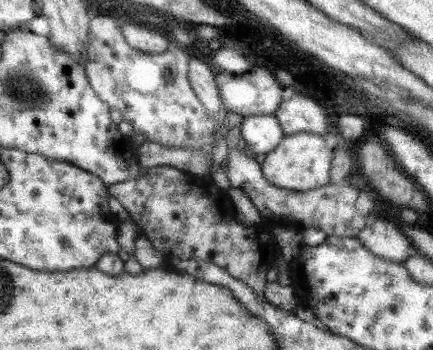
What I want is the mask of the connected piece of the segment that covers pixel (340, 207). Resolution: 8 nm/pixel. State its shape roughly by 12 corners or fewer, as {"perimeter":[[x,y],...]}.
{"perimeter":[[230,149],[229,187],[262,225],[357,238],[374,216],[354,208],[346,177],[310,191],[272,185],[247,151]]}

